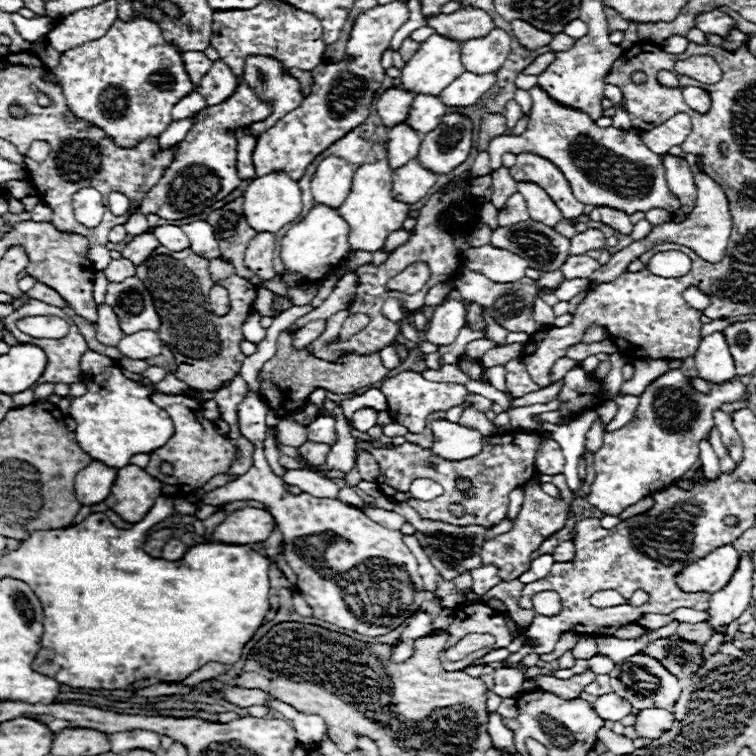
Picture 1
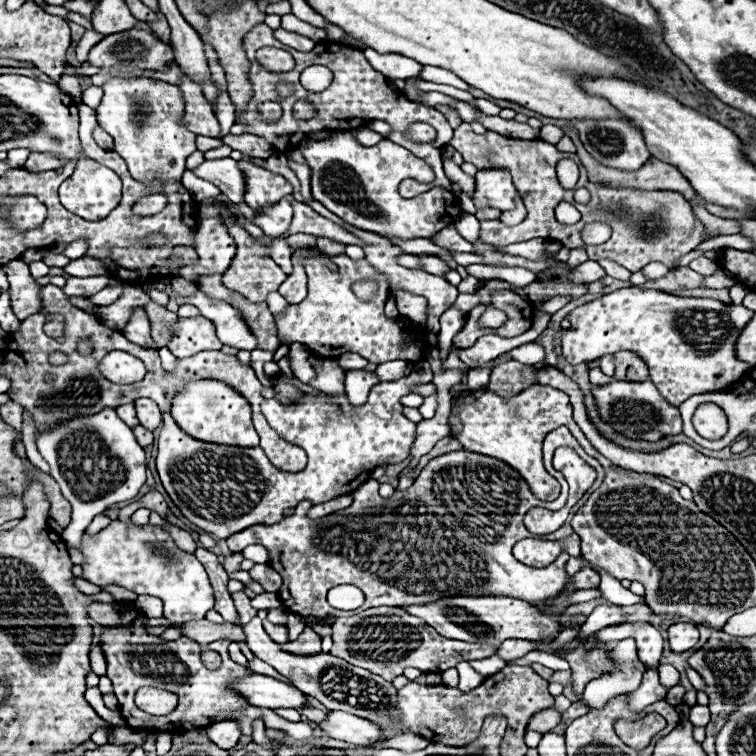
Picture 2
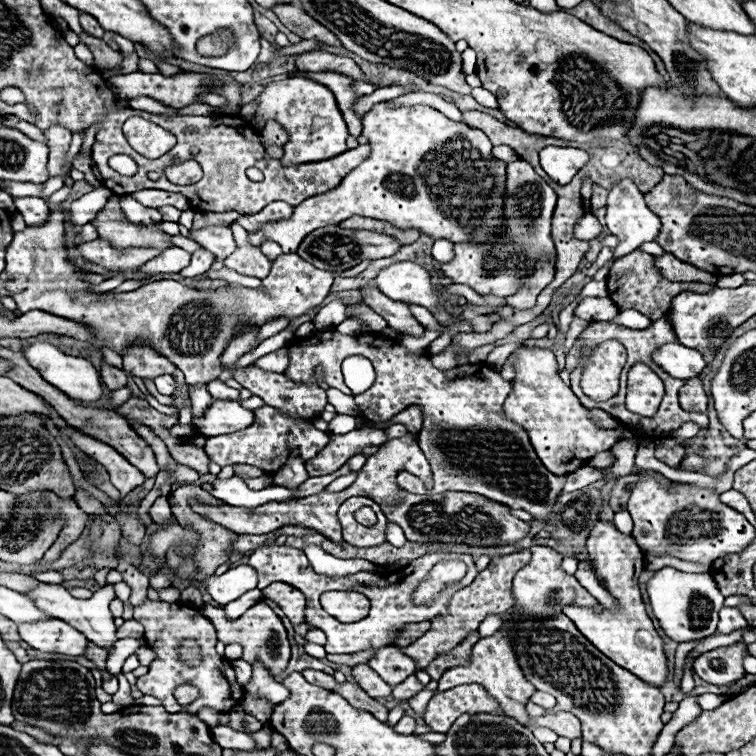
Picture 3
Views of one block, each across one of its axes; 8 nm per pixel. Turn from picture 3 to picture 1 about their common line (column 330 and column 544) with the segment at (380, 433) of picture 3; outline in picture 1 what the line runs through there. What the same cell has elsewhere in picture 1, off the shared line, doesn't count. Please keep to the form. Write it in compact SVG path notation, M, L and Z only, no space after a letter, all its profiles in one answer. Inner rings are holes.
M544 440L536 452L536 470L540 474L562 474L564 470L564 456L560 446L554 440Z

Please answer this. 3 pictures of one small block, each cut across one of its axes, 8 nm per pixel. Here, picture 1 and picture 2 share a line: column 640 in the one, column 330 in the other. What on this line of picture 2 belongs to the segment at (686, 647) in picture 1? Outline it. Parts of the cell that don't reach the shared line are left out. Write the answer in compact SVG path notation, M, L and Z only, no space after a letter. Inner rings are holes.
M378 606L350 618L338 618L332 630L332 656L338 656L352 666L370 670L372 674L378 674L388 682L400 676L406 668L418 668L422 672L438 674L448 668L454 668L458 662L482 660L496 654L498 650L498 646L480 646L476 642L442 638L420 618L410 616L408 612L396 606Z

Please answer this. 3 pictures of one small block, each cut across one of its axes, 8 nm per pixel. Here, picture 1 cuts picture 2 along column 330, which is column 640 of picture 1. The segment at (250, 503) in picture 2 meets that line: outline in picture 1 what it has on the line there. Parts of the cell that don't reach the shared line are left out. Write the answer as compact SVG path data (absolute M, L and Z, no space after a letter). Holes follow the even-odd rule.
M668 370L666 374L656 378L640 396L640 404L634 412L634 418L620 430L604 434L604 446L594 456L596 480L590 486L590 494L586 496L586 500L606 514L620 514L630 504L636 504L638 500L654 492L666 490L672 482L680 480L696 464L698 444L700 440L708 440L710 430L714 428L714 410L720 410L722 404L744 400L744 394L746 384L742 384L740 380L714 386L708 394L702 394L690 386L690 382L680 370Z

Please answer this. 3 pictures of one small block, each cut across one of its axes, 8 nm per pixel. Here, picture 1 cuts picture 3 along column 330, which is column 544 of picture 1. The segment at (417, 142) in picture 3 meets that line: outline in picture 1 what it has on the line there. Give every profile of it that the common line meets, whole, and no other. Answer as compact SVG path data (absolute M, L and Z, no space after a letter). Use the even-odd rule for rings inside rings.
M518 182L518 192L524 196L526 206L528 206L528 214L534 222L542 222L552 228L562 220L558 206L544 192L544 188L536 186L534 182Z

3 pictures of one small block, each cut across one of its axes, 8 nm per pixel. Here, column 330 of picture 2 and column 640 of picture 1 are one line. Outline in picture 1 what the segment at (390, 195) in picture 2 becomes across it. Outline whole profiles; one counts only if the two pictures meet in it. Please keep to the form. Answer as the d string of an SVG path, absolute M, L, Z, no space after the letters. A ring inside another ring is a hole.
M538 86L530 90L530 96L532 112L526 132L518 136L501 135L500 138L492 138L488 144L486 152L490 154L492 172L500 168L500 156L504 152L532 152L554 162L568 178L574 196L584 204L612 206L616 210L624 210L628 216L652 208L662 208L672 214L680 208L680 200L668 188L660 156L654 154L632 128L598 128L588 114L560 106Z

